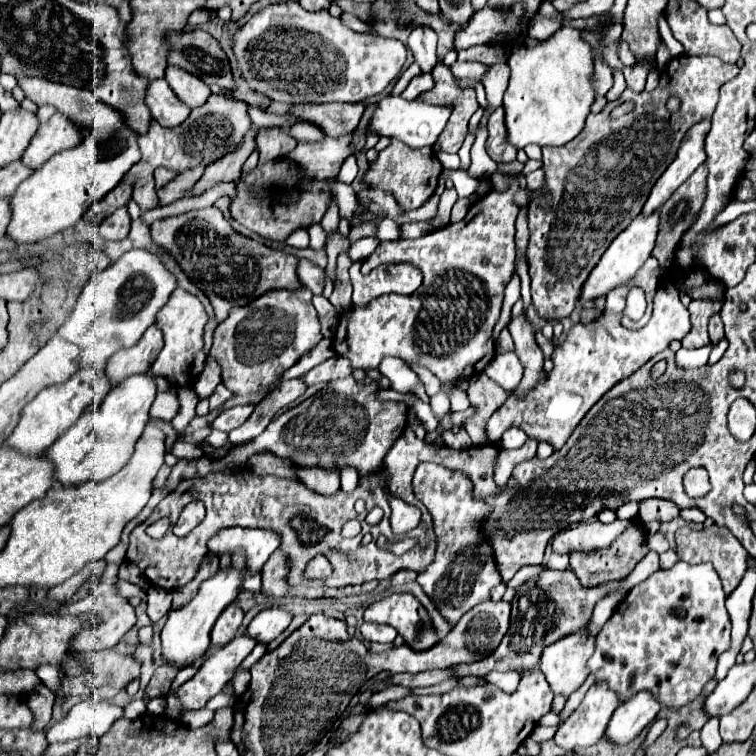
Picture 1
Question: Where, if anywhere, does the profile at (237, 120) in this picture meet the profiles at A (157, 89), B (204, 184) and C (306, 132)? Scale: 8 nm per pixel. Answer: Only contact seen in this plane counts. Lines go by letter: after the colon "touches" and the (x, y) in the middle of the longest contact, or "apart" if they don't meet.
A: touches (173, 125)
B: touches (233, 151)
C: apart

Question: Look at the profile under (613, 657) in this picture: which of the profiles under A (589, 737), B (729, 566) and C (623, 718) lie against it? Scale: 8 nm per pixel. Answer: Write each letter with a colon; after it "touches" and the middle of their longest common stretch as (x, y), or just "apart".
A: touches (610, 689)
B: touches (713, 568)
C: touches (650, 695)

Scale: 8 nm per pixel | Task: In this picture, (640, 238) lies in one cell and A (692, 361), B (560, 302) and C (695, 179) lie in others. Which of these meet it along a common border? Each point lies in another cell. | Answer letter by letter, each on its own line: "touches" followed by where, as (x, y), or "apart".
A: apart
B: touches (604, 252)
C: touches (657, 232)

